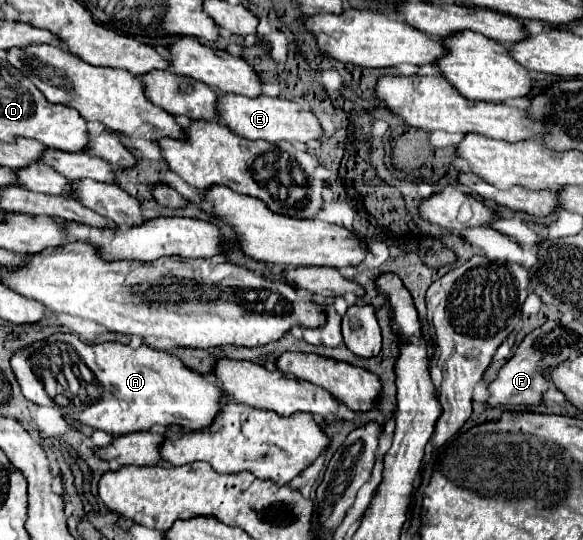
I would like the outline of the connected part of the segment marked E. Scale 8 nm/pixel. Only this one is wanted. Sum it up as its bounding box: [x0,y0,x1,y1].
[218,94,324,144]

